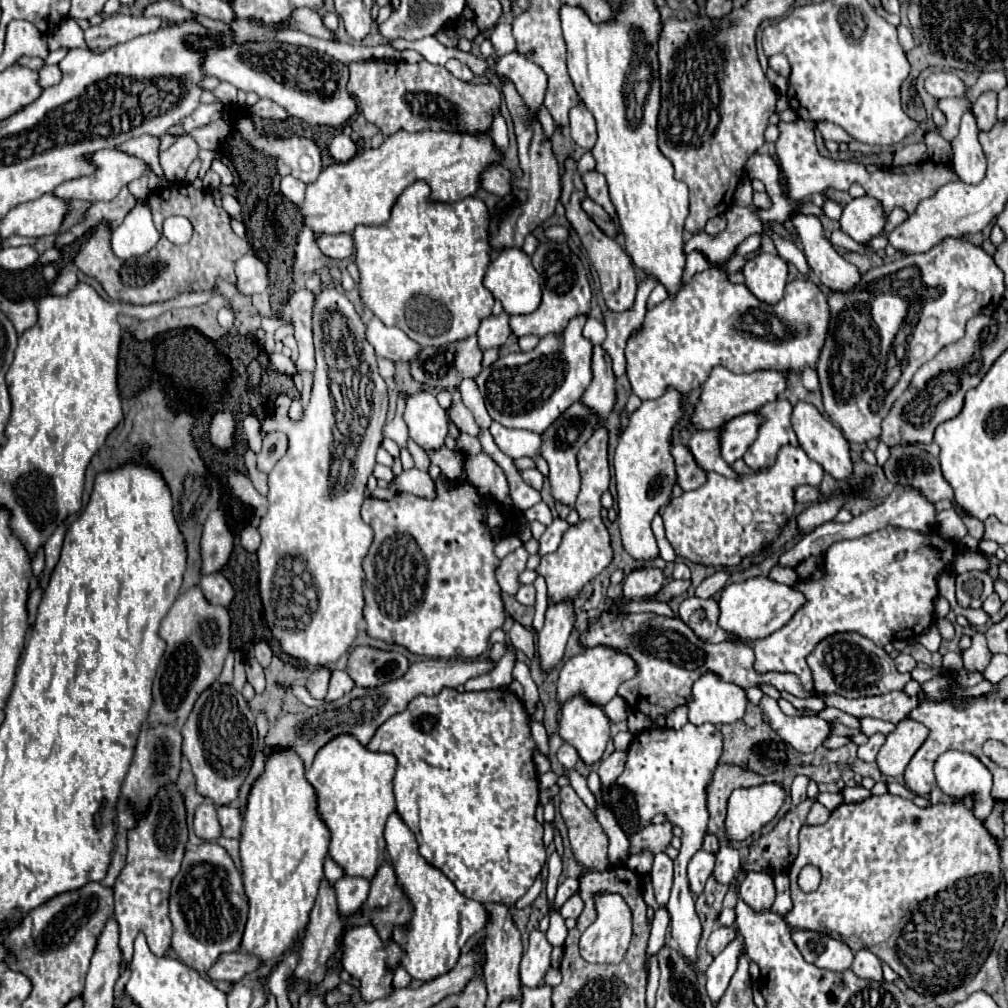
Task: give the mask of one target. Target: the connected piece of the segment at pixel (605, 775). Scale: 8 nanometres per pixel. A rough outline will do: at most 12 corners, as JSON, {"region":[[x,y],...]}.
{"region":[[612,752],[596,770],[612,786],[624,770],[626,752]]}

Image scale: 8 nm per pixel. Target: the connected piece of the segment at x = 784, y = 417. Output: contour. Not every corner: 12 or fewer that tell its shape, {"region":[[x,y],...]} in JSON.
{"region":[[792,404],[760,406],[764,422],[746,450],[752,470],[768,470],[784,444],[800,446],[790,424]]}

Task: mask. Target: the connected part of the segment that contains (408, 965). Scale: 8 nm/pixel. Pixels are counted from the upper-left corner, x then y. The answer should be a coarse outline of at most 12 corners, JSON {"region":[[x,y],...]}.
{"region":[[390,814],[384,830],[412,918],[392,930],[420,982],[450,972],[488,924]]}

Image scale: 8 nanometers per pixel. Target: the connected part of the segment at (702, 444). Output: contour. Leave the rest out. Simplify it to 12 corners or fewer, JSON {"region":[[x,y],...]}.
{"region":[[718,430],[692,434],[688,448],[706,472],[738,478],[718,454]]}

